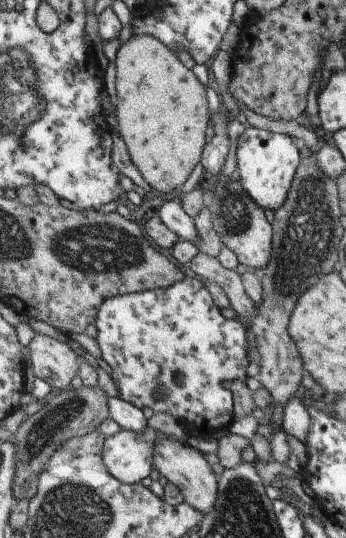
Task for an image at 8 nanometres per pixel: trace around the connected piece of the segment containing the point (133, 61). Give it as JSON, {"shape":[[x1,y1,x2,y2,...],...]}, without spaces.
{"shape":[[132,34,125,40,117,53,116,67,122,101,122,111,118,113,130,155,153,189,176,191,202,161,211,121,206,87,174,50,154,34]]}

